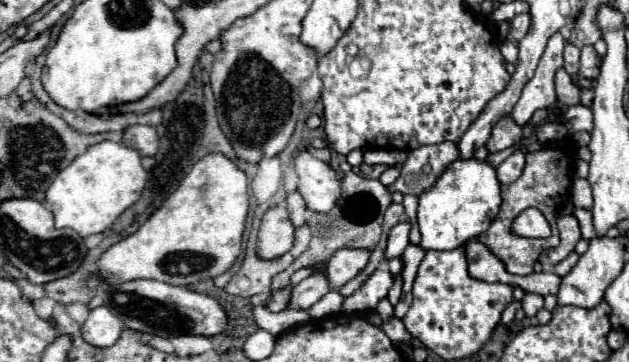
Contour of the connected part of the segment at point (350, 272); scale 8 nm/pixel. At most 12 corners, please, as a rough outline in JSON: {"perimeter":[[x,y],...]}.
{"perimeter":[[343,248],[327,262],[329,284],[341,288],[369,262],[369,250]]}

